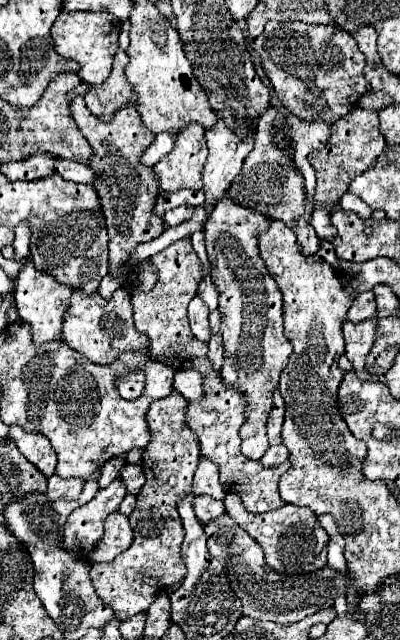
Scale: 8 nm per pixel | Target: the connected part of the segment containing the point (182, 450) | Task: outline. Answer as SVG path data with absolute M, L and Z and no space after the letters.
M171 391L171 395L167 395L165 399L151 403L147 411L151 441L143 449L141 463L147 481L137 495L135 511L129 515L129 523L135 535L133 545L111 563L91 565L91 579L99 597L113 609L115 617L121 621L147 611L157 593L173 583L181 583L187 573L181 557L185 531L177 513L177 503L187 493L191 493L193 473L199 459L199 441L187 425L185 413L187 401L179 395L179 391Z

